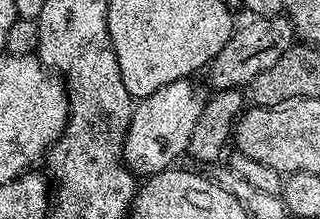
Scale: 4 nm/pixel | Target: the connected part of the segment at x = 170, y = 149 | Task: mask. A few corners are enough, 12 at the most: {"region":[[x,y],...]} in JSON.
{"region":[[176,79],[135,104],[122,160],[145,179],[187,156],[204,96]]}

